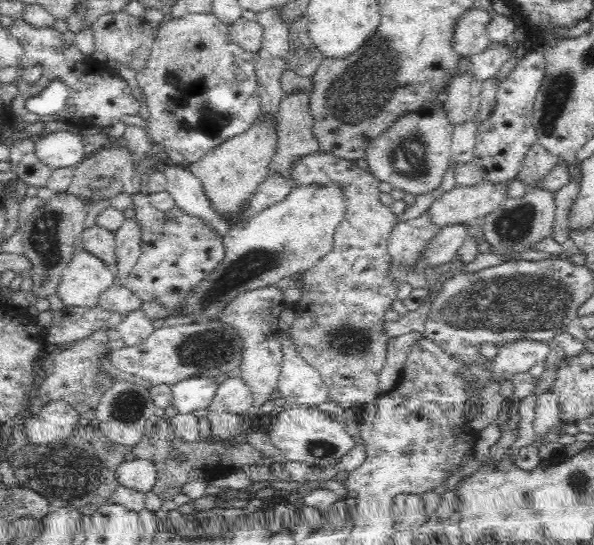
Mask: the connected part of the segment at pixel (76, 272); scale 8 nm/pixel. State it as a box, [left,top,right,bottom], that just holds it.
[55,248,114,308]

